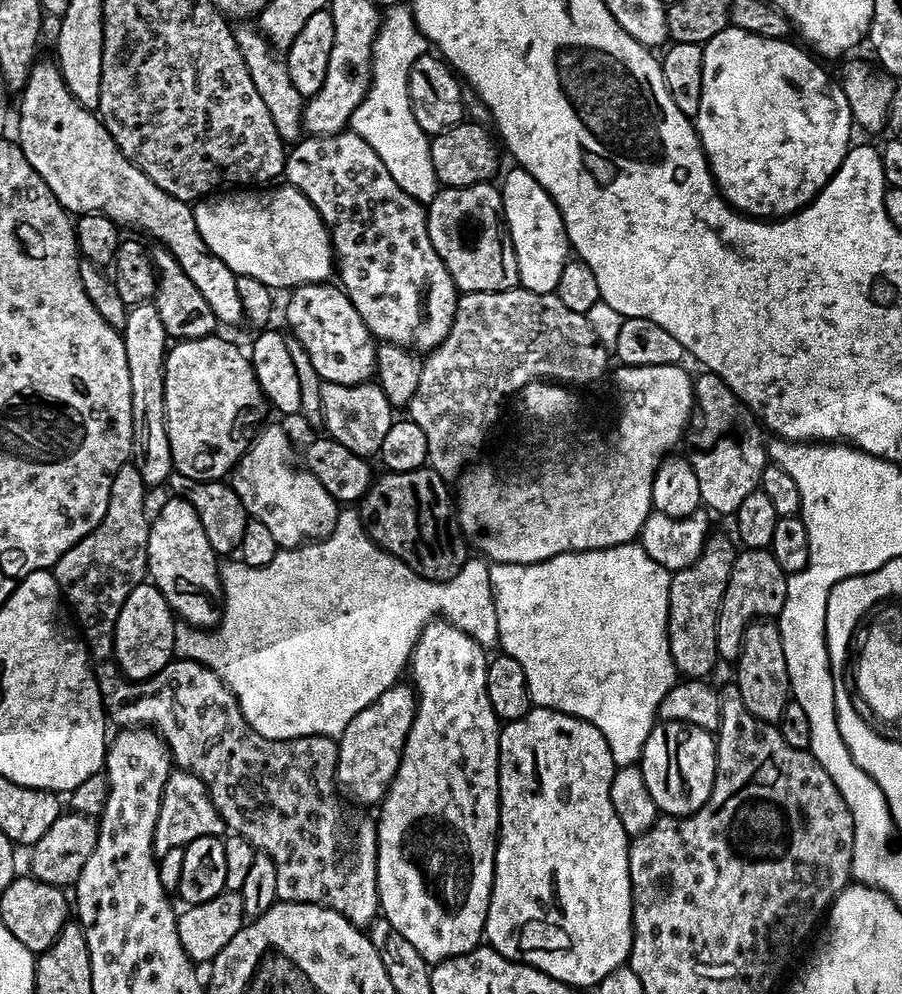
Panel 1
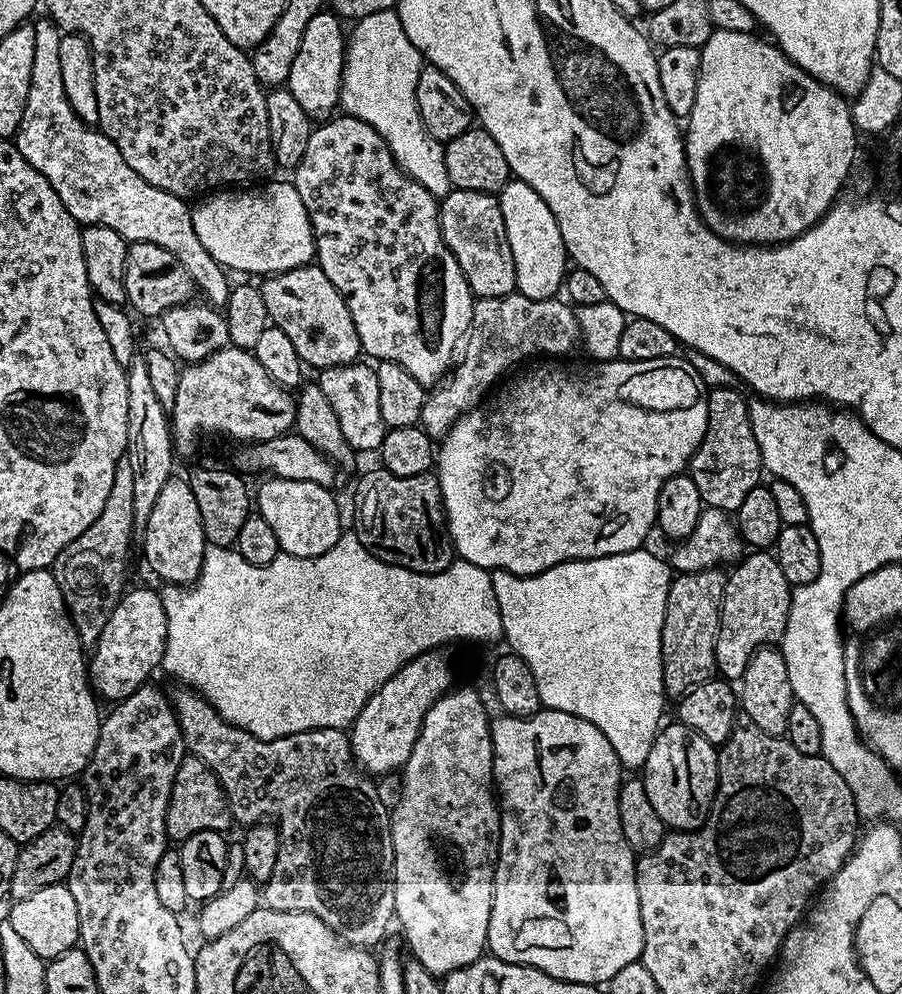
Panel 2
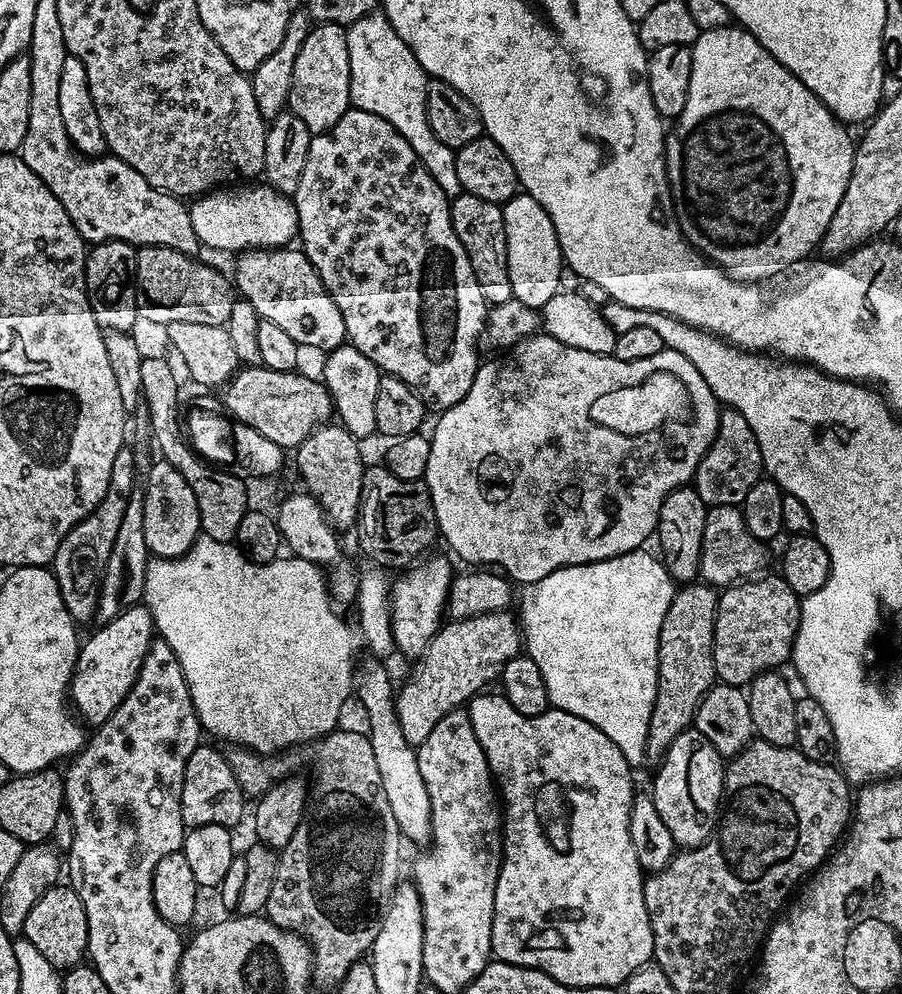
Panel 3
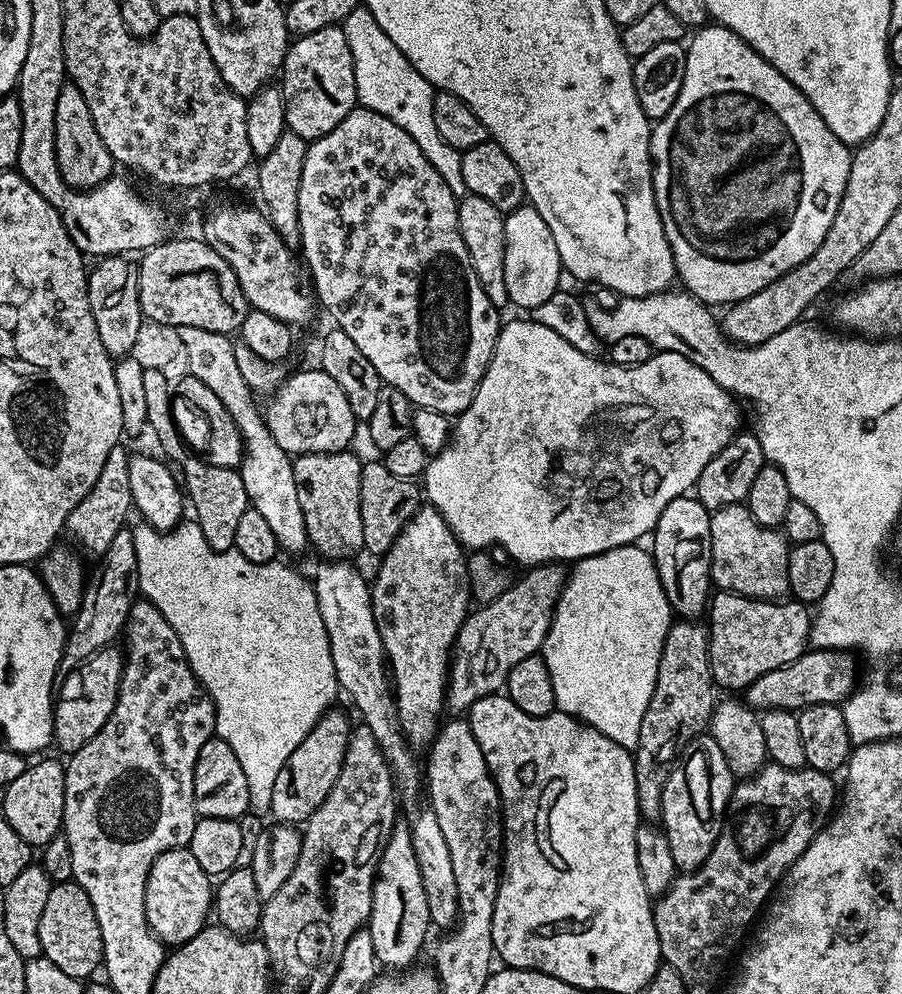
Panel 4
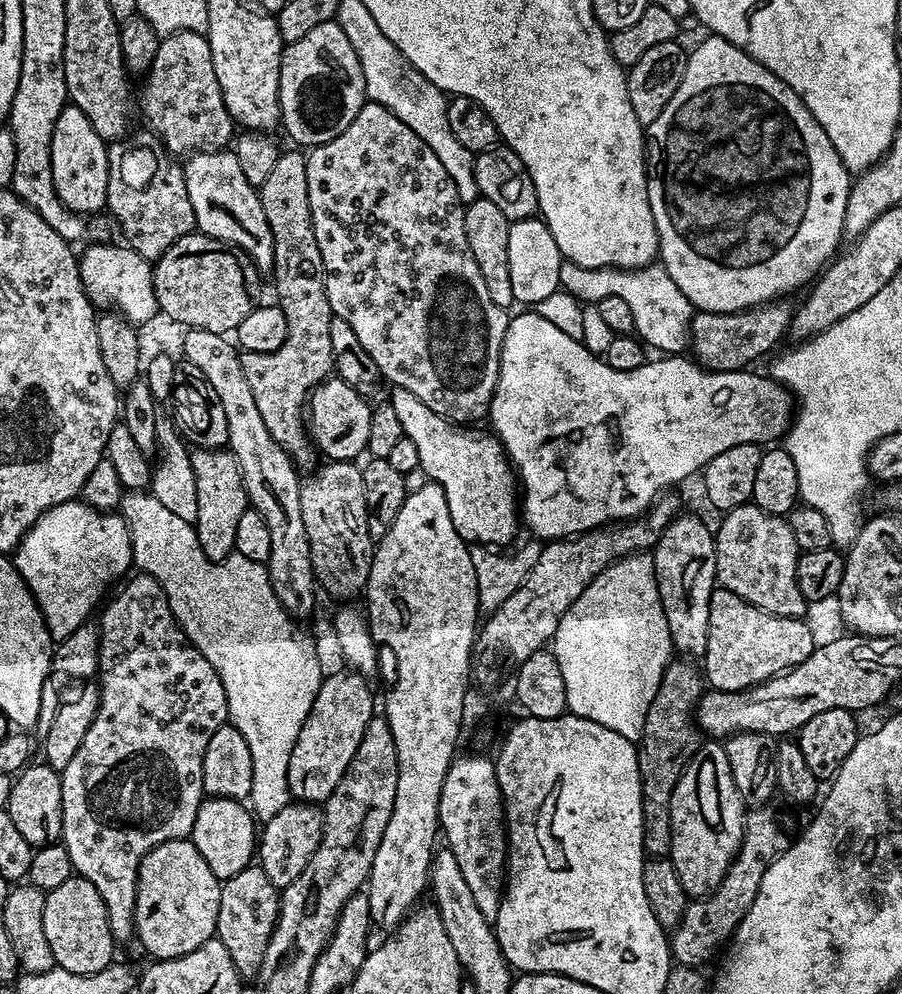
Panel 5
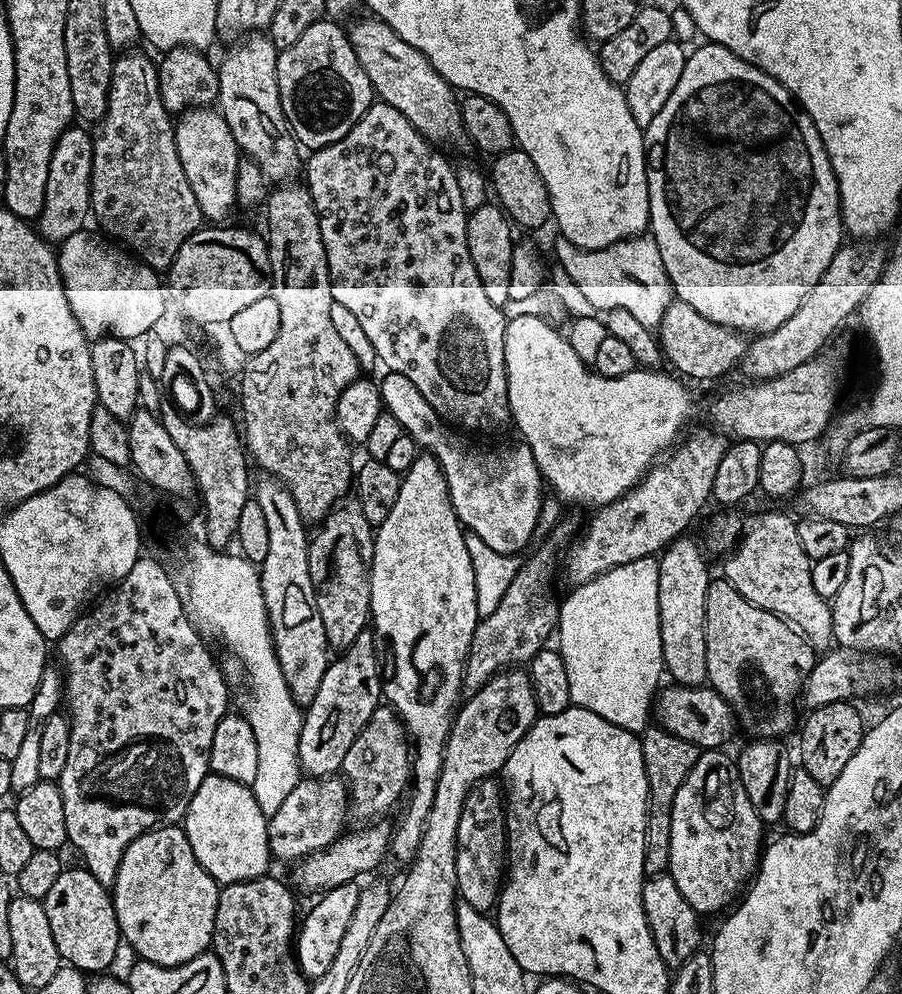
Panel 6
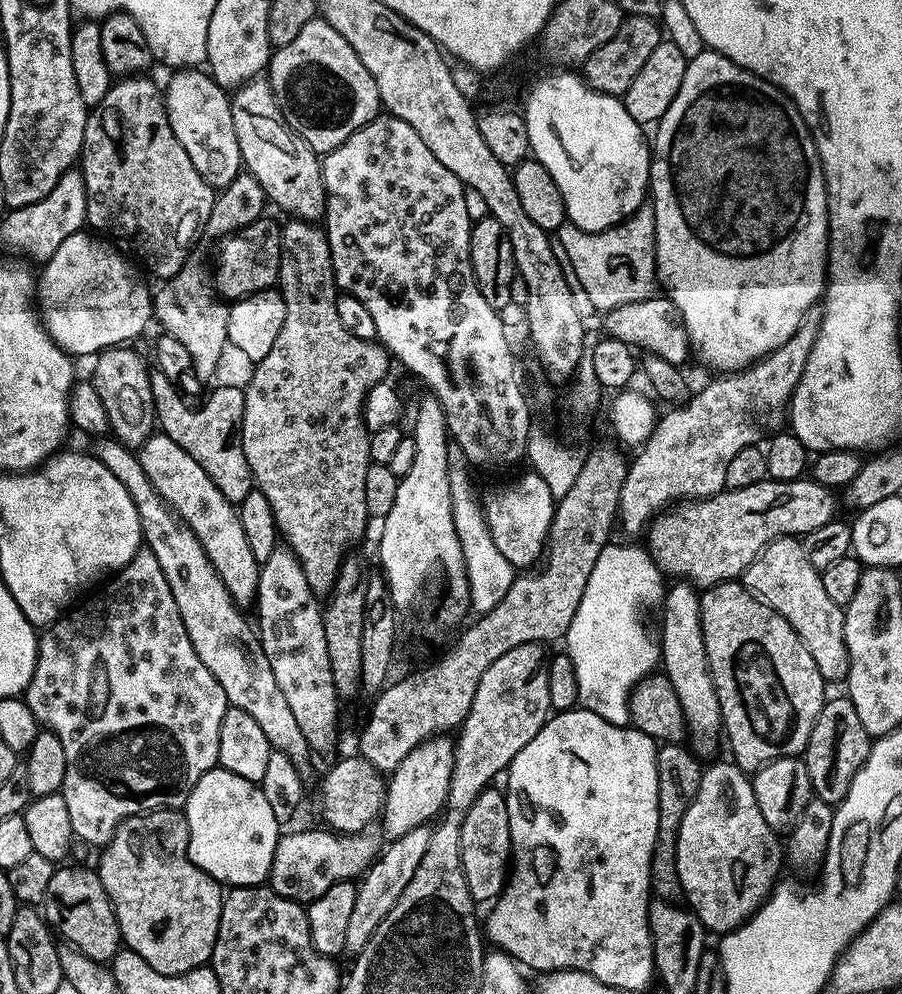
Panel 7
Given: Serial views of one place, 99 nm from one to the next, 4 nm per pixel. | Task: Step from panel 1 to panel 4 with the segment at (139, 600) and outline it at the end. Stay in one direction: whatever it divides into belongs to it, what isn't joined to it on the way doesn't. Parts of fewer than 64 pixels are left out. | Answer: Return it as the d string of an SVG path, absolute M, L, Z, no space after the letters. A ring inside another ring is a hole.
M109 646L77 664L65 675L68 676L65 680L63 677L59 681L52 709L52 738L55 747L60 747L64 754L82 750L82 746L86 746L86 742L90 742L90 738L94 738L94 734L106 726L106 718L110 718L118 702L123 669L123 651L119 647Z

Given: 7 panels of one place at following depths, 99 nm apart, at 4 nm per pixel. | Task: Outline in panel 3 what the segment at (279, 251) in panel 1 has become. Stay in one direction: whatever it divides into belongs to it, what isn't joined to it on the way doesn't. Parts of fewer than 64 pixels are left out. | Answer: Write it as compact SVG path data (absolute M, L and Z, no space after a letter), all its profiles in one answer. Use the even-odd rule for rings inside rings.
M248 182L243 186L221 186L211 192L205 192L191 201L188 213L190 226L194 226L194 234L200 239L205 249L217 248L220 252L232 252L231 254L249 250L283 248L291 245L300 231L295 203L278 190L268 187L264 182Z

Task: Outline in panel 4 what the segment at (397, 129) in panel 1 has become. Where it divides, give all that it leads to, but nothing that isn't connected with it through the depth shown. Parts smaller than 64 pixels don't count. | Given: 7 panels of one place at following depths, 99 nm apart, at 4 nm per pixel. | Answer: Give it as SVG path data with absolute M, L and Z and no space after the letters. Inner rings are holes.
M363 6L350 10L346 14L342 25L346 34L346 42L350 42L350 54L354 62L354 82L356 83L356 99L359 107L369 108L402 126L414 142L418 142L418 150L426 154L430 166L442 174L442 182L450 186L450 190L458 198L469 195L468 187L462 178L462 153L457 148L450 146L450 142L442 139L442 134L438 134L438 126L434 126L434 98L436 92L432 83L386 38L384 31L378 26L374 14Z

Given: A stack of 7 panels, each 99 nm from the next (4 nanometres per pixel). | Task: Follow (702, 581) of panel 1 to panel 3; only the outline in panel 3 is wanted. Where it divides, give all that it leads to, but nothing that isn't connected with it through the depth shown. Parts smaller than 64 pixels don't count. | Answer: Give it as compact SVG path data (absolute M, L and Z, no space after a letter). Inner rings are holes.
M688 582L673 591L670 610L666 610L666 618L662 618L658 638L658 690L646 738L646 760L649 765L659 765L674 738L693 727L702 698L717 683L712 653L717 599L717 589L703 582Z

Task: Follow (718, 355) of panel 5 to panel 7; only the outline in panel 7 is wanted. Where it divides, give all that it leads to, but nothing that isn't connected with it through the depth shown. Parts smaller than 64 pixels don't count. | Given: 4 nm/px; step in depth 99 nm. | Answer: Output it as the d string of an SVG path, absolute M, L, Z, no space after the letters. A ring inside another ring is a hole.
M657 294L642 302L626 302L603 313L602 319L605 328L603 331L607 335L613 336L618 342L632 345L633 349L641 353L666 358L666 362L681 366L687 365L688 356L690 360L686 326L682 322L679 310L673 306L667 295Z

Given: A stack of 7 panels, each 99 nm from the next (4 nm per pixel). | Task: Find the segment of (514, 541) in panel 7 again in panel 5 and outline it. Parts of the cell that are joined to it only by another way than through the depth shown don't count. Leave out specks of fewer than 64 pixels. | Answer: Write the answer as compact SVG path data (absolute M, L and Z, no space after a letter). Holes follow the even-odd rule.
M393 387L390 403L402 422L404 436L418 446L419 471L425 472L429 481L444 487L446 506L450 506L450 522L454 522L454 530L469 545L508 544L516 536L516 520L518 524L518 477L515 467L504 451L503 444L493 435L483 436L475 432L475 427L456 424L453 420L442 418L442 414L434 414L422 398L414 398L410 390Z

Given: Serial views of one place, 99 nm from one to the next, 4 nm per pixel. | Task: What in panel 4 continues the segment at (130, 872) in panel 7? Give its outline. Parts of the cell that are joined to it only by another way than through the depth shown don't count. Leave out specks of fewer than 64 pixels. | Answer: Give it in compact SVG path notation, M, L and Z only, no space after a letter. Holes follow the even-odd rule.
M191 847L166 850L150 866L150 874L146 878L146 920L153 934L166 946L179 946L190 942L206 927L207 918L214 908L213 877L198 866L198 858L194 858Z

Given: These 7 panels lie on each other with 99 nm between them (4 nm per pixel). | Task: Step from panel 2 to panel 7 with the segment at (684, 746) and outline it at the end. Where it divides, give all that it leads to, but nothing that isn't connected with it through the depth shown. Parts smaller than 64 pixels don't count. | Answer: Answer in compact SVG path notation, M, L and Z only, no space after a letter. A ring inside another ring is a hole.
M734 762L728 764L712 764L700 774L698 794L688 801L688 809L680 823L676 849L678 850L678 878L680 890L687 907L695 912L709 933L723 934L734 932L736 927L744 924L778 883L780 872L780 856L782 860L782 840L772 827L762 818L762 810L758 810L752 781L749 773Z

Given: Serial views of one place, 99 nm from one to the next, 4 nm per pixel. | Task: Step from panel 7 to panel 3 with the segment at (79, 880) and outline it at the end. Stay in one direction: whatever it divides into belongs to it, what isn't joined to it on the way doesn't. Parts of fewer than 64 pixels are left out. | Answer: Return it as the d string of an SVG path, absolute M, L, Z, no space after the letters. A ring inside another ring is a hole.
M57 886L46 890L46 894L34 902L34 910L26 914L22 933L23 939L29 940L34 950L38 950L38 954L42 954L42 958L46 958L46 962L50 962L57 970L75 968L88 955L86 910L75 887L67 887Z

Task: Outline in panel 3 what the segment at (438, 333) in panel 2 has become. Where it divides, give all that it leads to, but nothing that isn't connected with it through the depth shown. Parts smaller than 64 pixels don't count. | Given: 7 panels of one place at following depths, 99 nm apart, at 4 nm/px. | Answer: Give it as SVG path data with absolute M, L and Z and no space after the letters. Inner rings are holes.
M349 107L348 112L342 114L342 118L338 118L332 128L313 135L310 154L306 154L306 167L302 169L302 178L298 178L294 203L300 223L298 240L299 243L304 243L302 251L322 278L330 298L334 298L334 306L338 306L338 310L342 312L347 343L362 350L362 354L366 354L366 358L370 358L370 362L374 362L381 373L402 378L402 382L415 388L429 409L443 410L462 402L462 398L466 398L466 390L470 390L470 382L474 382L478 367L476 343L485 335L490 306L482 298L482 286L478 286L478 278L470 266L470 258L462 242L458 242L458 234L454 234L450 198L444 193L442 186L434 182L418 154L414 154L414 146L410 146L410 142L406 142L406 138L402 138L402 134L398 134L398 130L394 130L394 126L386 122L386 118L378 118L378 114L361 108Z

